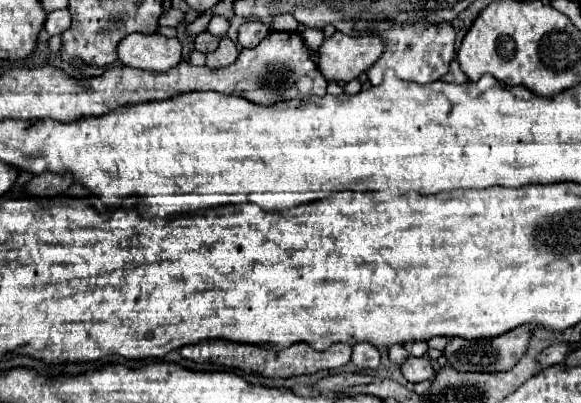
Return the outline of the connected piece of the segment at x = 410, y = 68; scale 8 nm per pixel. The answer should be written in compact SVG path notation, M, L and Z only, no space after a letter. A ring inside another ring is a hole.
M378 21L378 23L360 23L358 27L372 27L376 35L380 35L386 43L386 49L382 57L370 67L368 79L372 85L380 85L384 71L394 69L396 75L402 81L412 83L434 83L442 75L448 73L450 61L454 59L454 29L450 23L438 23L438 29L434 25L426 23L414 23L414 25L392 25L390 21Z

